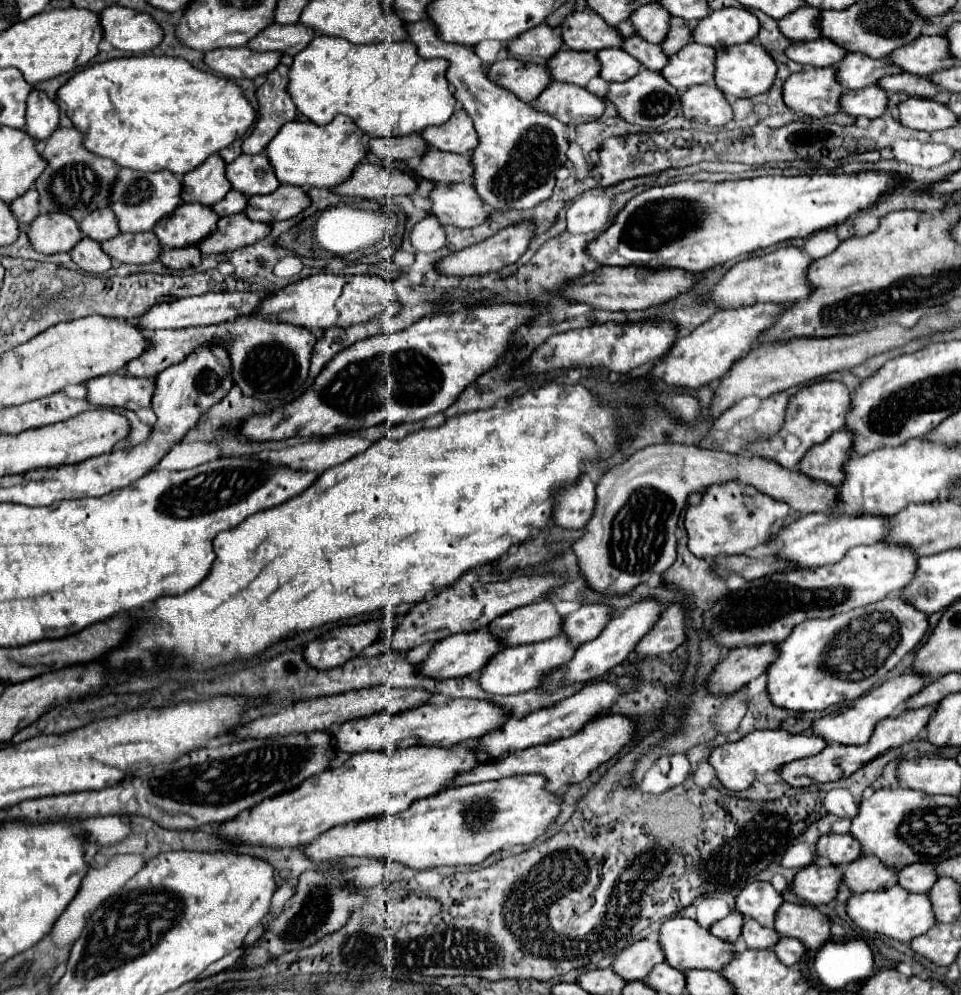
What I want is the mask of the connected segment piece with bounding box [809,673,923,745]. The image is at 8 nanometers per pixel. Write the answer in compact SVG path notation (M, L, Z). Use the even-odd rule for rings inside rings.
M905 673L899 677L893 677L889 681L885 681L881 687L875 687L871 691L867 691L867 695L861 695L859 699L855 699L855 703L849 703L845 707L841 707L839 711L833 711L821 719L815 719L809 735L821 737L825 743L841 743L841 745L863 745L869 741L873 727L877 721L895 715L903 703L915 695L919 689L923 687L923 677L915 675L915 673Z

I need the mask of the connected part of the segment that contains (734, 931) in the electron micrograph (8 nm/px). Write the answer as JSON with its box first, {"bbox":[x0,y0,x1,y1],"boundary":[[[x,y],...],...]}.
{"bbox":[711,911,745,943],"boundary":[[[731,911],[725,919],[717,921],[715,925],[711,925],[711,933],[733,943],[733,941],[737,941],[741,937],[743,921],[745,921],[745,917],[739,915],[739,911]]]}

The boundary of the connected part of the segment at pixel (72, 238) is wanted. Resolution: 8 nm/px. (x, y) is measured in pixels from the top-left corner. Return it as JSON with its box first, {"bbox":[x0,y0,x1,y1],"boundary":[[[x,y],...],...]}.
{"bbox":[29,211,83,253],"boundary":[[[63,211],[43,213],[39,215],[29,229],[31,245],[41,253],[69,253],[83,233],[79,231],[79,223],[71,219],[71,215]]]}

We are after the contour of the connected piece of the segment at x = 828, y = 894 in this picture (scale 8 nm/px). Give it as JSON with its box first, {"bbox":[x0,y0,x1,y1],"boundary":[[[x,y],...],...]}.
{"bbox":[793,863,843,905],"boundary":[[[811,863],[795,875],[793,891],[809,905],[831,903],[837,897],[843,873],[831,863]]]}

